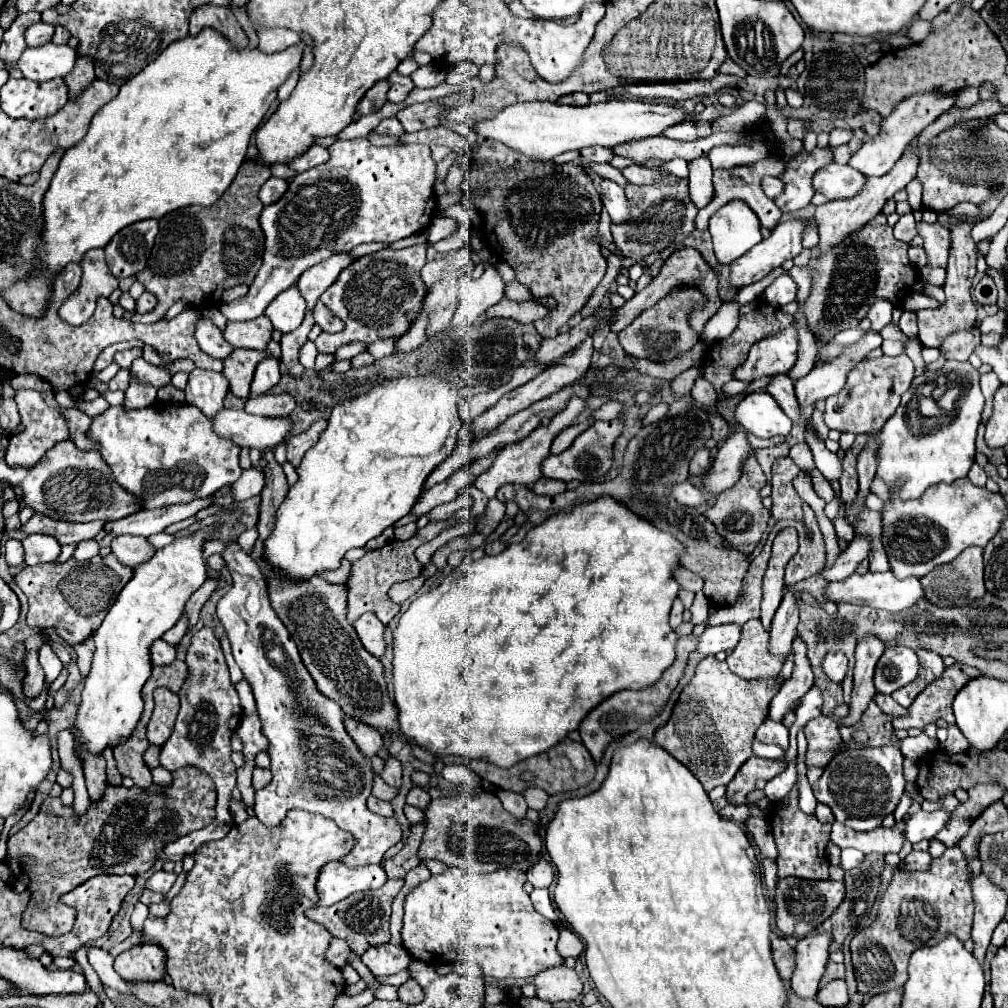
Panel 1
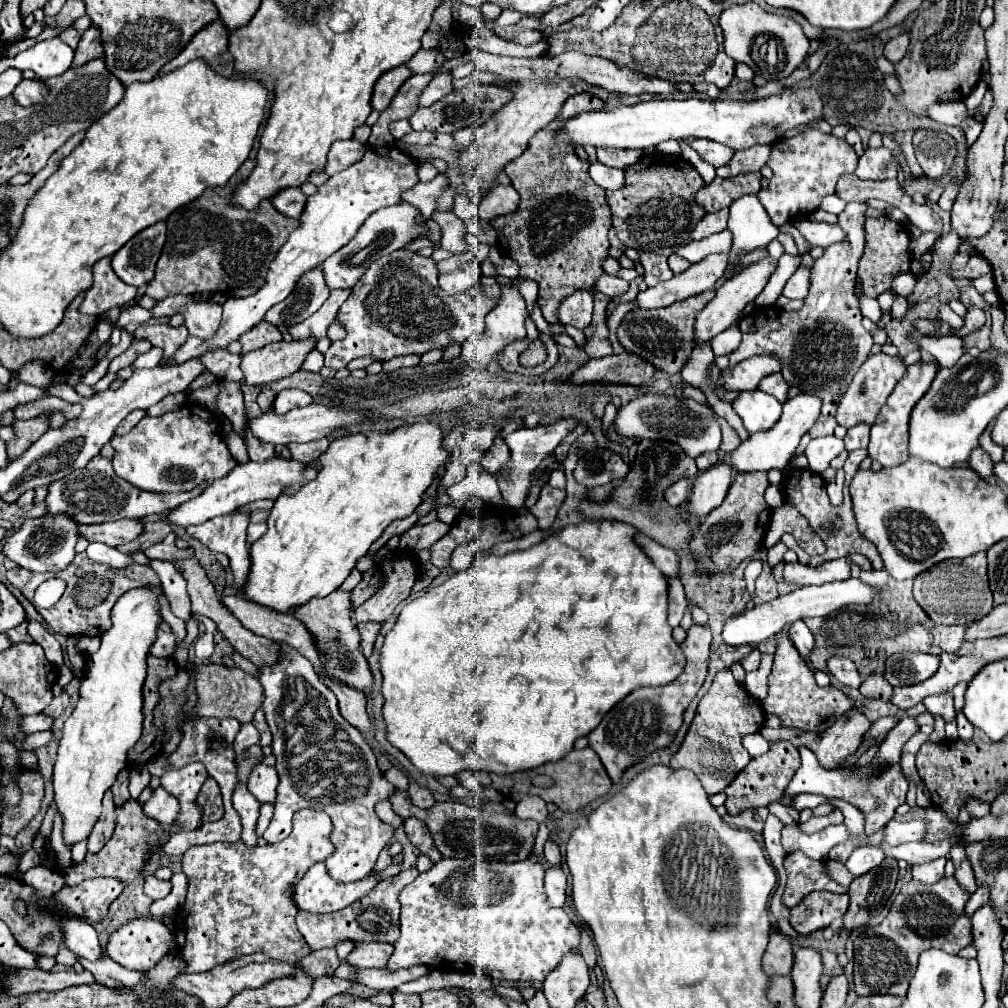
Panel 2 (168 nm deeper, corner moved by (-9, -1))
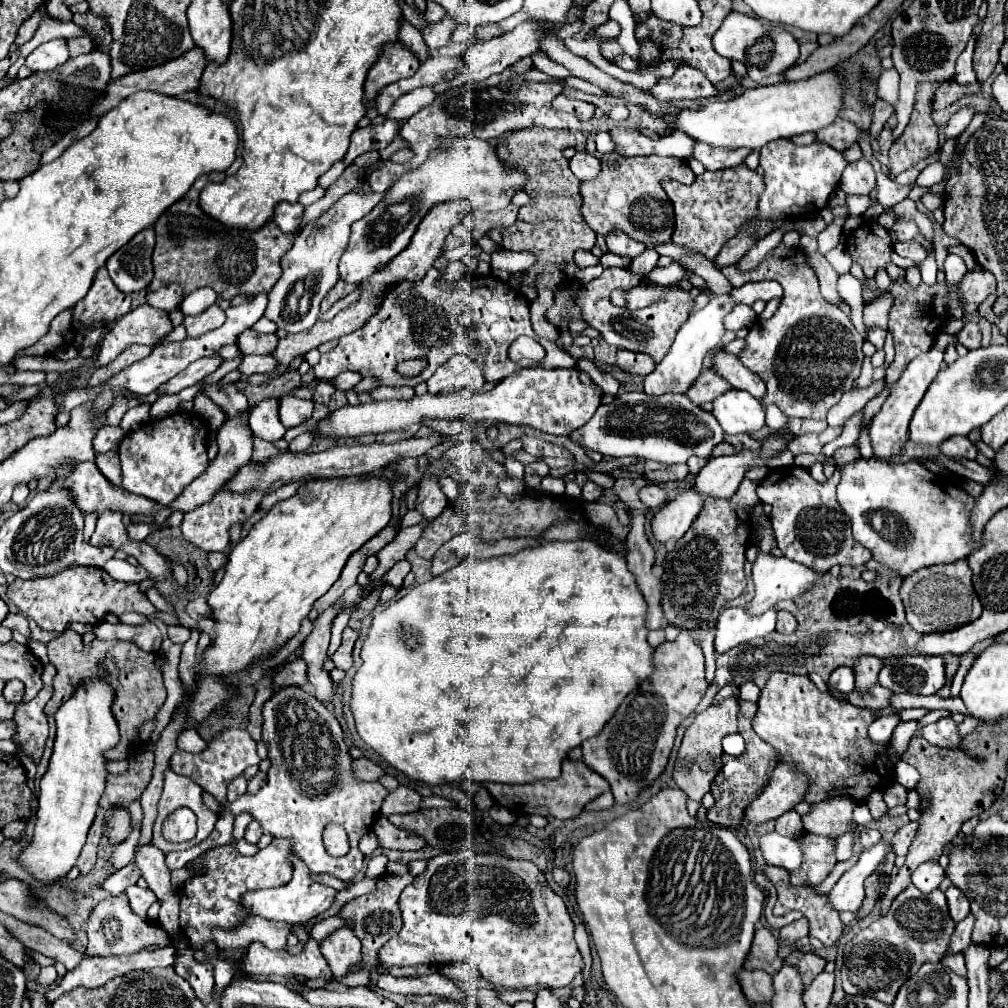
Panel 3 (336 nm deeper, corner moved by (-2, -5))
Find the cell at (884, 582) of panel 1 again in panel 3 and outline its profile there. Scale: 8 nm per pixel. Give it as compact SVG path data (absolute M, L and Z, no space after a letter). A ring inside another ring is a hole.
M730 606L720 614L716 622L714 650L720 654L752 638L764 638L774 632L776 622L778 622L776 608L770 608L764 614L748 614L746 608Z

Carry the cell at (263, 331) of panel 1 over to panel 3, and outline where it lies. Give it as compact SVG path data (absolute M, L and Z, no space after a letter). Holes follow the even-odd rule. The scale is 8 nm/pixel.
M252 328L244 330L238 338L238 348L242 354L272 354L276 344L276 334L258 334Z

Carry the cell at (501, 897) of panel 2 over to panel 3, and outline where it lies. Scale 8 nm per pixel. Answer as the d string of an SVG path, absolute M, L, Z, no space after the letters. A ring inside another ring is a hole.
M454 852L454 854L440 854L434 856L432 860L428 860L426 870L414 878L414 882L400 894L398 906L402 910L402 930L390 938L382 948L380 948L380 966L362 966L358 972L350 972L342 978L342 984L348 988L354 986L370 986L372 984L372 974L388 974L388 970L392 966L416 966L416 964L428 964L428 966L444 966L444 964L452 964L452 962L466 962L472 964L480 970L482 978L488 980L490 984L494 984L496 988L510 988L510 990L522 990L522 988L564 988L572 982L572 978L582 970L582 956L576 948L574 942L574 924L570 920L570 914L566 910L566 904L562 902L562 898L550 890L544 872L540 872L532 862L526 860L514 860L514 858L506 858L500 854L474 854L472 858L466 860L464 852Z

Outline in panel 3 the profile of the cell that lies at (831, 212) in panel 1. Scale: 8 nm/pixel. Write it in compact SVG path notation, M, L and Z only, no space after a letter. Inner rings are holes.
M774 248L756 270L750 270L744 276L734 266L724 266L722 274L732 288L767 279L782 284L784 296L780 308L772 318L758 320L758 326L750 328L744 338L746 346L738 358L766 382L768 392L762 398L764 406L776 404L790 418L826 420L828 410L840 402L844 392L854 388L854 380L860 374L864 360L864 340L850 318L838 306L828 304L822 298L818 278L798 248Z

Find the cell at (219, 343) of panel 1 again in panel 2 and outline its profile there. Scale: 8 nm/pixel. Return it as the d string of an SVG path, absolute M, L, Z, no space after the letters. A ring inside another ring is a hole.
M171 296L161 300L153 308L153 314L155 318L171 318L173 314L181 314L191 336L213 338L221 322L221 304L195 302L191 296Z

